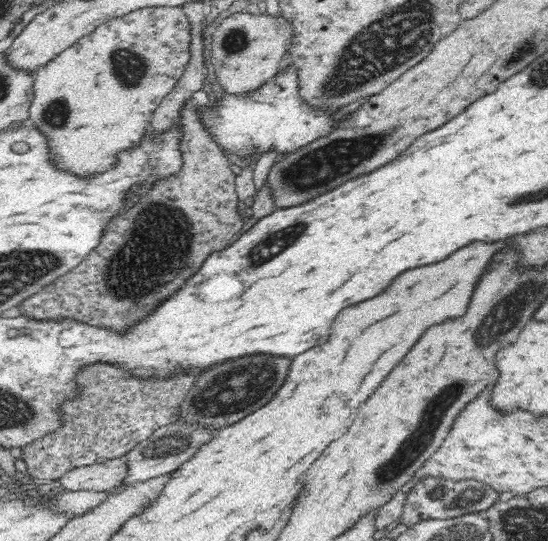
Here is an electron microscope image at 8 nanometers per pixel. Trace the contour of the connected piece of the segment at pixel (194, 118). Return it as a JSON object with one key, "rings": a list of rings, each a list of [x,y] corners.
{"rings":[[[184,99],[176,124],[180,128],[180,170],[172,176],[158,178],[152,190],[142,194],[132,208],[112,218],[102,230],[102,238],[96,250],[92,250],[92,254],[86,254],[80,264],[76,264],[64,276],[56,278],[50,286],[44,286],[42,292],[24,298],[18,306],[22,316],[34,320],[70,318],[82,324],[90,324],[94,328],[114,330],[120,336],[128,334],[136,324],[152,316],[164,300],[182,290],[186,280],[200,270],[202,262],[212,252],[224,250],[234,242],[243,222],[235,211],[238,197],[234,189],[234,172],[230,170],[222,148],[202,124],[200,110],[192,100]]]}

